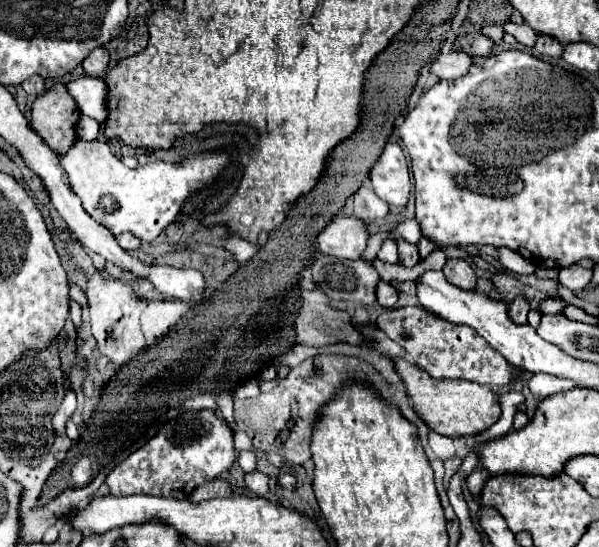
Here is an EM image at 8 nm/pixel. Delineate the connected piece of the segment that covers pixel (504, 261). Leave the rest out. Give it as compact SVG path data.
M498 247L498 261L506 271L510 271L514 275L530 275L536 269L530 261L524 261L524 257L520 257L520 253L516 253L512 249L504 249L504 247Z

